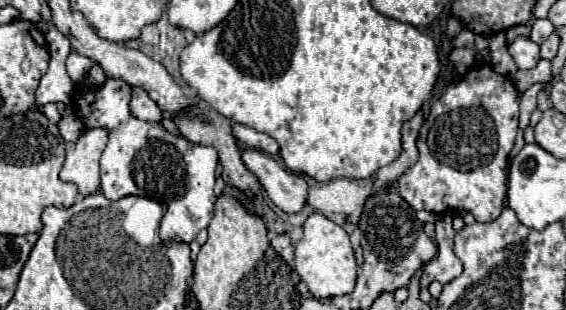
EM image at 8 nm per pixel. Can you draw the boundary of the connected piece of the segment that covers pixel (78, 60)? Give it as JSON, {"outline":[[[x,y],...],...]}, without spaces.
{"outline":[[[70,52],[70,56],[66,58],[66,70],[68,70],[68,76],[72,80],[72,84],[80,84],[84,74],[88,72],[88,68],[92,68],[92,62],[90,58],[86,56],[80,56],[78,52]]]}

